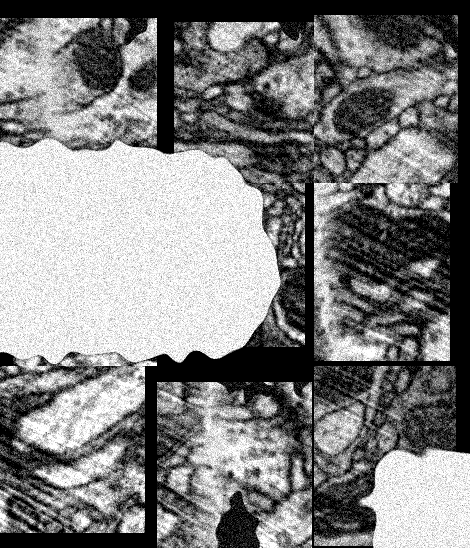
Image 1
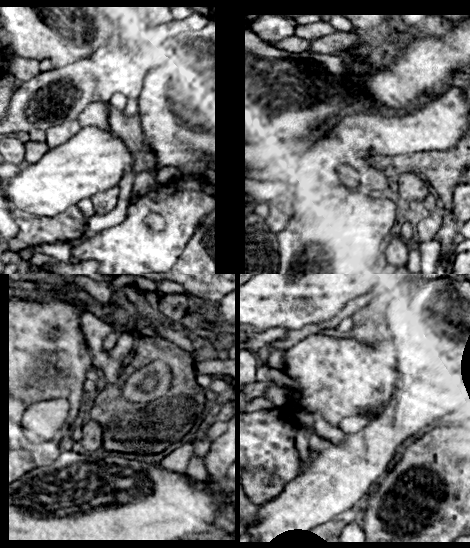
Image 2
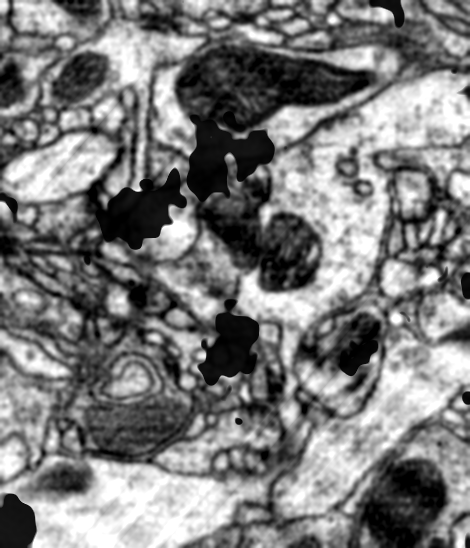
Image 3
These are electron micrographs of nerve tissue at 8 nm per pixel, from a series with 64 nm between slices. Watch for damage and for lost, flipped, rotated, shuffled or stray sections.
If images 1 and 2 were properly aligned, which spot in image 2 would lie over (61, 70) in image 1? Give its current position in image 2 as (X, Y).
(194, 261)

